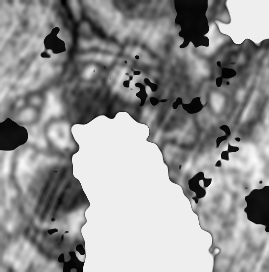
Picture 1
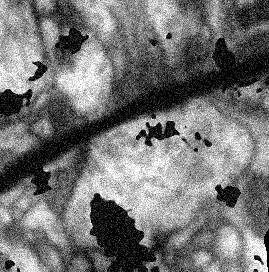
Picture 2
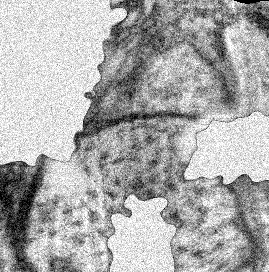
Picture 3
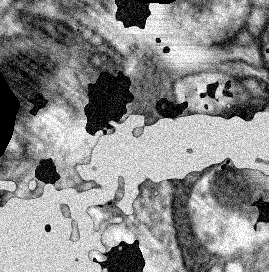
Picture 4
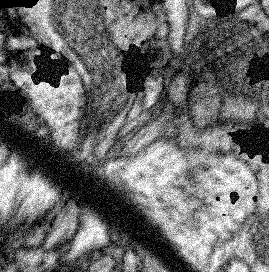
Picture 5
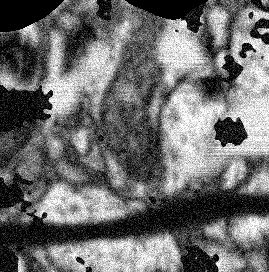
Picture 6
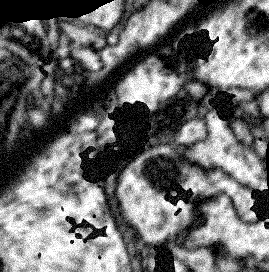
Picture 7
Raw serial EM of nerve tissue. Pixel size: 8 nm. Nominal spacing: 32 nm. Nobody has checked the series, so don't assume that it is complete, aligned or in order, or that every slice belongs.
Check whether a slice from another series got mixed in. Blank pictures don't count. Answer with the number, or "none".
3

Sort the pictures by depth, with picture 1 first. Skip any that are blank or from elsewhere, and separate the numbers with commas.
1, 4, 7, 2, 6, 5

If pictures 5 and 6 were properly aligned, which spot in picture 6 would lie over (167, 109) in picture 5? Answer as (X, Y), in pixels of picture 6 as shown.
(63, 160)

